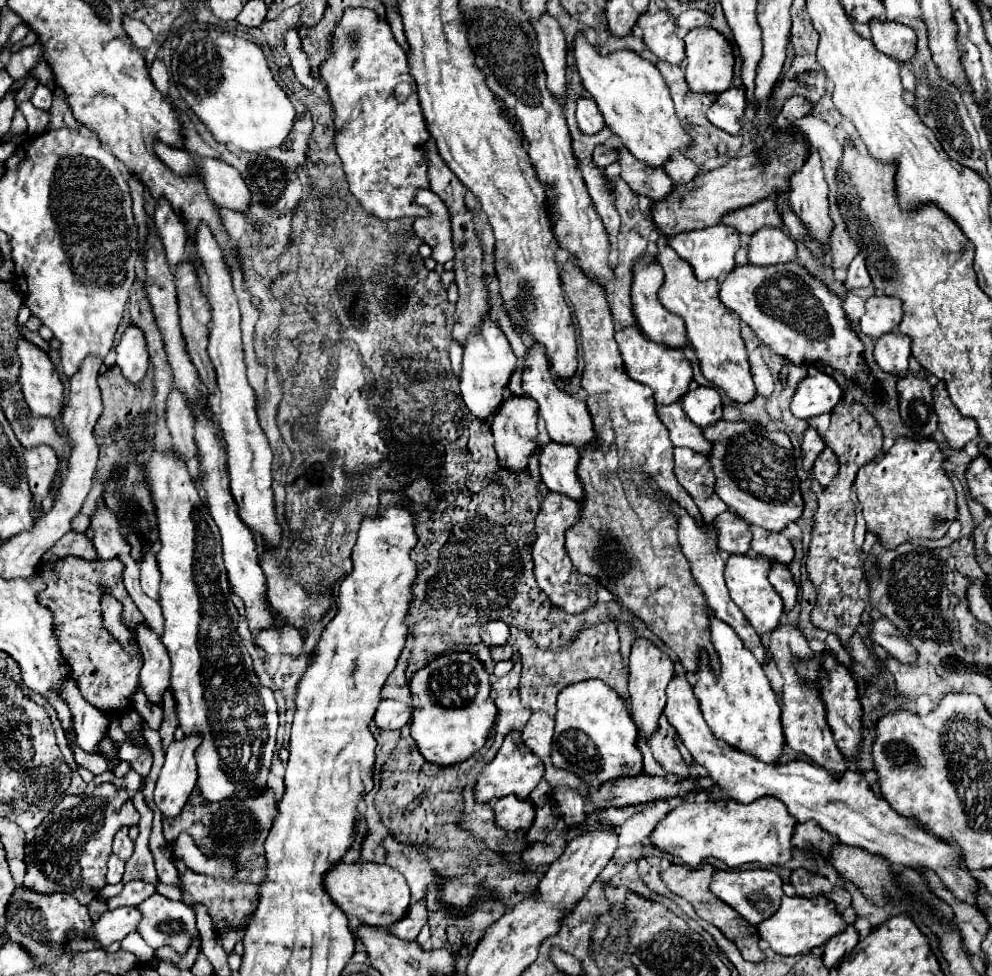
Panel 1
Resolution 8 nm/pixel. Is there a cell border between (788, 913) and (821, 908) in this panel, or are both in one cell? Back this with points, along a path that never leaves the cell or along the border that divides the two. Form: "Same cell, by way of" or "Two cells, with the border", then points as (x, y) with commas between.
Same cell, by way of (815, 914)

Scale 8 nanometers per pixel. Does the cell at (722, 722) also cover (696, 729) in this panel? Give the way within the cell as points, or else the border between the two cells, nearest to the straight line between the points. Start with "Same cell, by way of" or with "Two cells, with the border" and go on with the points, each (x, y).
Two cells, with the border (693, 690), (696, 694), (697, 702), (699, 702), (704, 721), (712, 730), (714, 737), (725, 741), (728, 745), (744, 753), (748, 753)

